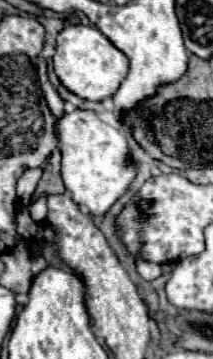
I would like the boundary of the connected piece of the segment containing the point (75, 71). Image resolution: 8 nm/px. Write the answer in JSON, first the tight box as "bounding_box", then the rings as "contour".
{"bounding_box":[54,25,128,101],"contour":[[[68,25],[58,33],[54,71],[62,85],[88,101],[112,97],[128,73],[128,57],[112,45],[112,41],[94,25]]]}

